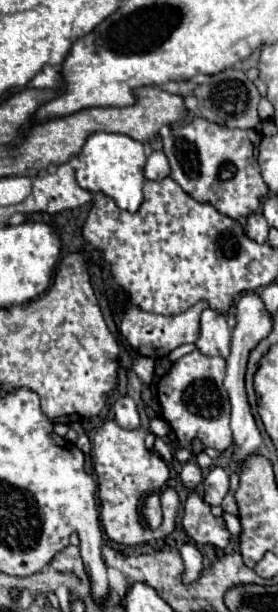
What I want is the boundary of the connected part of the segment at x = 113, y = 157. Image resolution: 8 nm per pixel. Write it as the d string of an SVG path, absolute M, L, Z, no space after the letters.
M96 132L84 144L82 152L78 154L78 160L80 168L76 170L76 180L80 188L110 196L122 210L136 212L140 208L142 186L144 186L144 164L146 164L142 142L132 140L130 136L124 134Z

